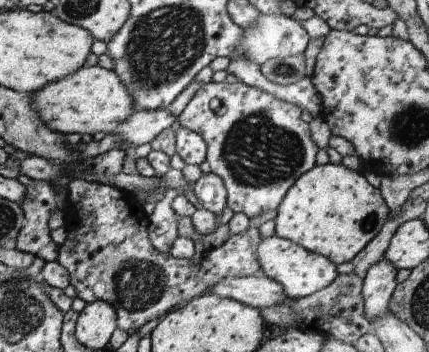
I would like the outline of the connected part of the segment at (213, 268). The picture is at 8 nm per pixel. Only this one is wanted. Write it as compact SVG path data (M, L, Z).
M72 178L67 185L68 207L65 209L64 227L67 236L59 246L57 262L68 270L71 284L77 297L92 303L94 300L107 301L117 313L117 327L121 330L138 332L149 321L160 319L174 307L184 305L191 299L209 291L214 284L226 278L243 278L261 274L258 261L258 244L262 241L258 228L249 227L239 234L232 234L222 245L205 251L199 264L192 265L192 259L177 258L170 253L158 251L150 241L148 233L149 216L144 212L135 194L110 184L87 182L84 178Z

